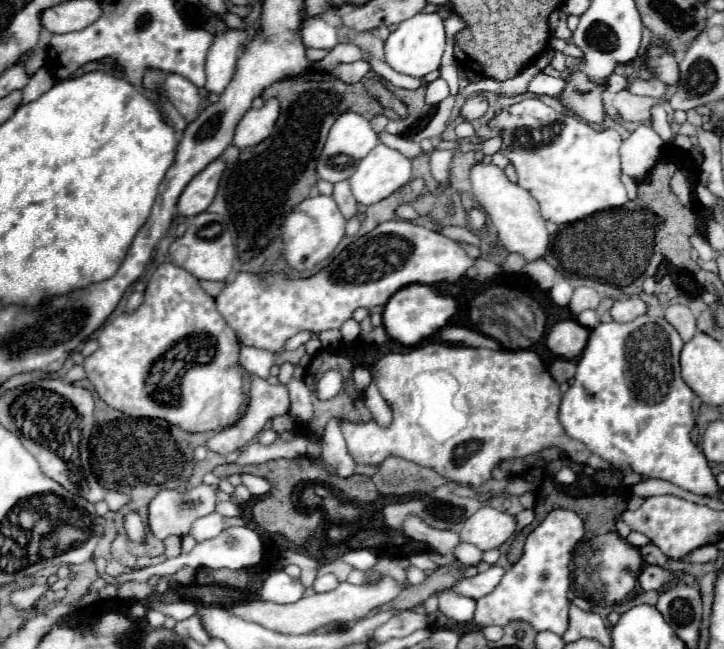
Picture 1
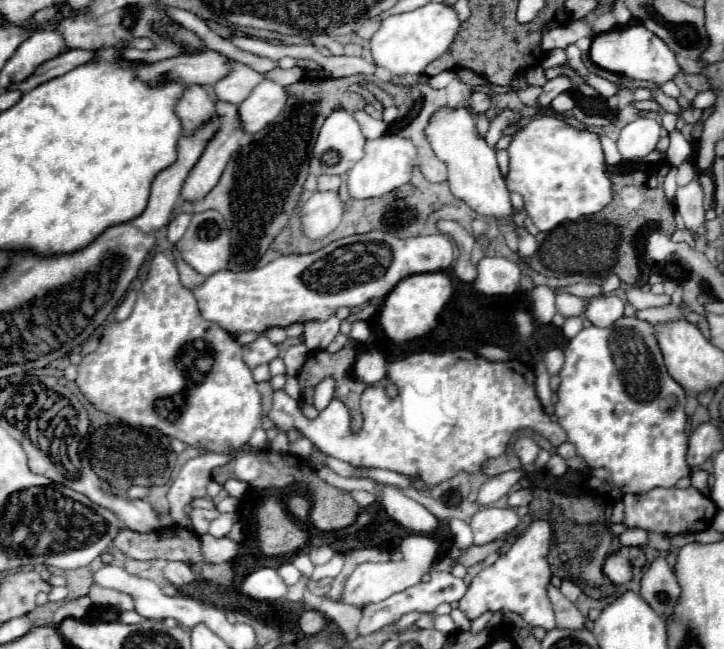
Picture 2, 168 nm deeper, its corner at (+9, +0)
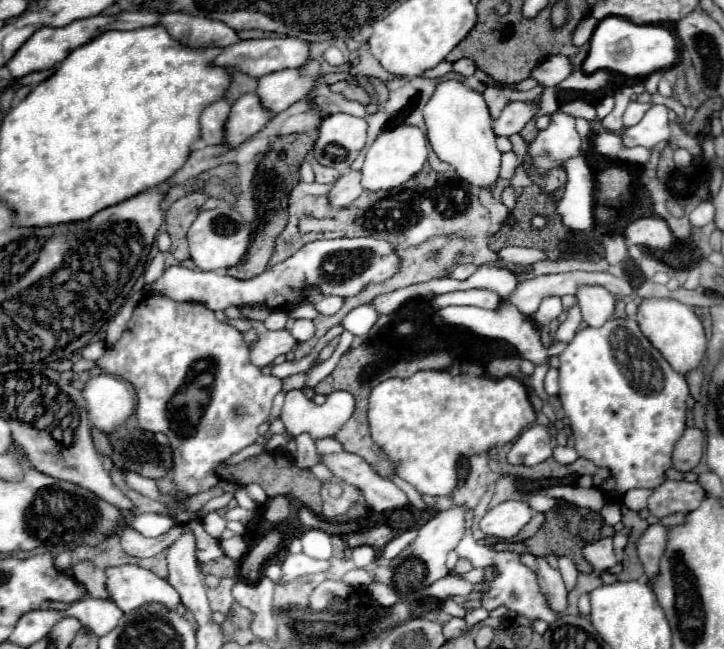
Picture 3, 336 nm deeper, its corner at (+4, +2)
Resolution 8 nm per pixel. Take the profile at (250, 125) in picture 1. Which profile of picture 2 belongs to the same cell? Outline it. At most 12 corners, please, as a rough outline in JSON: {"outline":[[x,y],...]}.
{"outline":[[258,83],[238,105],[244,129],[258,133],[280,115],[286,87]]}

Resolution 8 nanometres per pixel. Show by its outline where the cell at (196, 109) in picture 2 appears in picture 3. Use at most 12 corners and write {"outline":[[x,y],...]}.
{"outline":[[225,97],[207,105],[199,117],[207,145],[223,141],[229,115]]}

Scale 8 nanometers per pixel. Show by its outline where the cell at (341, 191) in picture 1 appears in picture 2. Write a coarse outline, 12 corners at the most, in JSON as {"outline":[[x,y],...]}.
{"outline":[[320,175],[320,191],[336,191],[340,187],[338,175]]}

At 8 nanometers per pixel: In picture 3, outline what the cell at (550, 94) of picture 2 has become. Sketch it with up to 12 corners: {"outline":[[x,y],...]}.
{"outline":[[511,101],[493,133],[511,137],[535,119],[537,103]]}

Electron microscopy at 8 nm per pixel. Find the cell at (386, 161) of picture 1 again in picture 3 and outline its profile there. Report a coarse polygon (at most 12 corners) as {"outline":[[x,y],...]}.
{"outline":[[399,125],[365,155],[365,191],[405,185],[427,161],[427,137]]}

